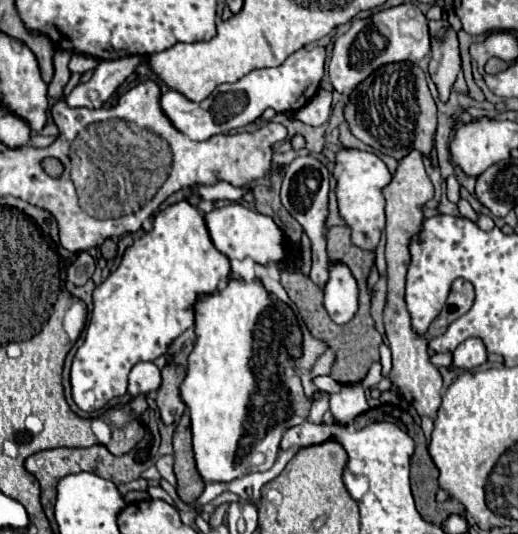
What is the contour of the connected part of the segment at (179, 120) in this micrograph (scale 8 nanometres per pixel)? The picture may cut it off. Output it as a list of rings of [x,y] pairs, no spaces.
[[[317,46],[317,48],[301,48],[295,54],[291,54],[279,68],[261,68],[261,70],[253,70],[247,76],[243,76],[241,80],[233,82],[233,84],[221,84],[213,90],[213,94],[209,98],[205,98],[203,102],[191,102],[189,98],[185,98],[181,92],[169,90],[161,96],[161,108],[167,114],[167,118],[173,122],[173,126],[177,130],[181,130],[187,138],[191,140],[209,140],[215,134],[225,134],[225,130],[235,130],[241,126],[247,126],[249,122],[253,122],[255,118],[261,116],[261,112],[265,108],[273,108],[279,114],[285,112],[297,112],[299,108],[303,108],[319,90],[319,82],[323,80],[323,72],[325,72],[325,60],[327,60],[327,52],[325,48]]]

